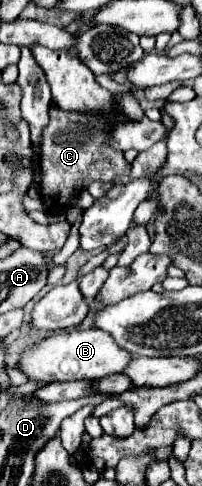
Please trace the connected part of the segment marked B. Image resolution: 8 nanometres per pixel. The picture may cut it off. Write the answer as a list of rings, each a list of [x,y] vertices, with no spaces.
[[[102,329],[88,331],[70,331],[60,333],[56,337],[44,339],[38,347],[28,349],[20,359],[20,371],[28,375],[28,379],[44,379],[44,381],[72,381],[72,379],[100,379],[106,375],[122,373],[130,361],[132,353],[120,349],[112,335]]]

